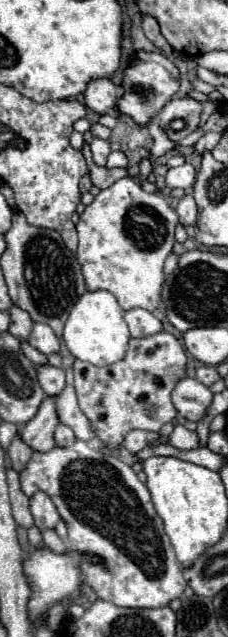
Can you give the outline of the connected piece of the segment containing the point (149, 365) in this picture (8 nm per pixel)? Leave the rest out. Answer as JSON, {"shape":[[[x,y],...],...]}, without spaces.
{"shape":[[[159,332],[159,334],[147,336],[147,338],[131,338],[125,358],[111,364],[111,366],[97,368],[89,362],[75,360],[73,372],[75,372],[75,392],[79,398],[79,408],[87,416],[87,420],[91,422],[91,428],[97,434],[97,438],[109,450],[115,450],[123,444],[123,438],[127,436],[127,432],[131,432],[135,428],[159,432],[163,424],[175,420],[177,410],[171,402],[171,392],[177,386],[177,382],[181,378],[185,378],[185,370],[187,370],[187,354],[173,334]]]}

